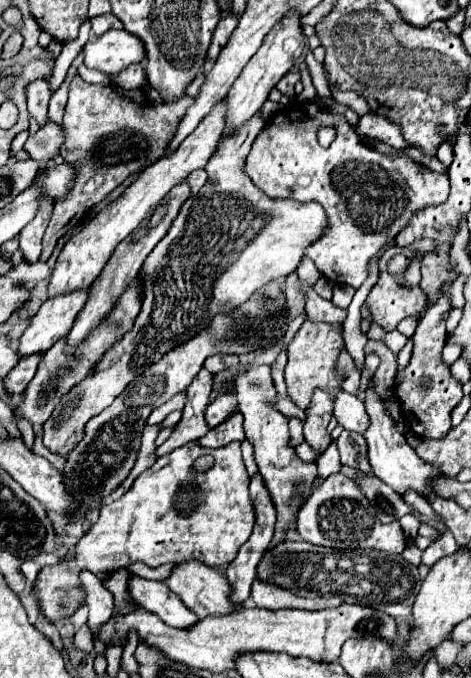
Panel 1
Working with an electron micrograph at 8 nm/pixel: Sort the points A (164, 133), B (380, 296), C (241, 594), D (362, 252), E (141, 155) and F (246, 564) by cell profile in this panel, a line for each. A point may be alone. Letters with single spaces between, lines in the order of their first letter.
A E
B
C F
D

